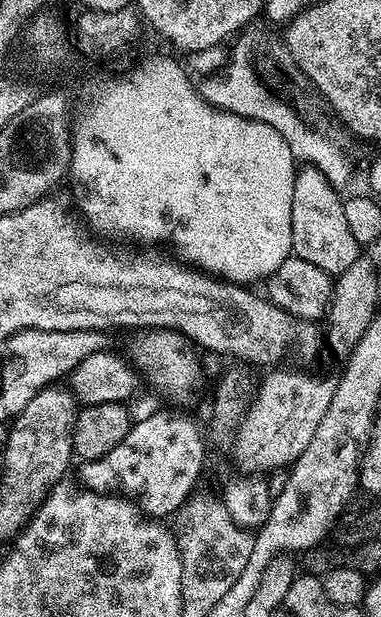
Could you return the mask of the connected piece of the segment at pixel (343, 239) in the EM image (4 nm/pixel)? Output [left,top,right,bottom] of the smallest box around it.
[292,169,362,276]

